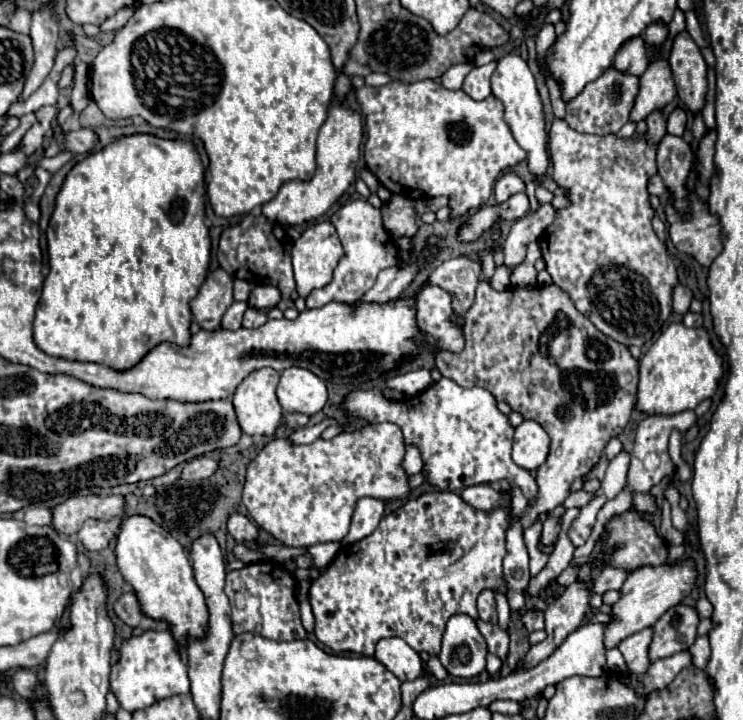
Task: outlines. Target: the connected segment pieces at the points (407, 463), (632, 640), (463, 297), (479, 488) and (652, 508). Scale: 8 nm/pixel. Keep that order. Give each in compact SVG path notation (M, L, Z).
M406 448L404 460L402 460L402 470L408 474L418 474L422 470L420 452L416 452L416 448Z
M644 628L628 638L624 638L618 648L626 660L626 666L634 674L644 674L650 668L650 658L648 658L648 648L652 642L652 628Z
M458 256L440 264L432 274L430 282L452 294L452 306L458 314L460 326L464 326L464 312L472 306L474 290L482 276L482 262L472 262L468 256Z
M474 484L474 486L468 486L462 490L460 498L474 506L474 508L480 508L480 510L486 510L490 512L492 508L498 508L500 504L504 504L504 498L500 496L500 492L496 492L494 488L490 488L488 484Z
M636 494L634 496L634 506L640 512L656 512L656 504L654 504L654 498L650 494Z

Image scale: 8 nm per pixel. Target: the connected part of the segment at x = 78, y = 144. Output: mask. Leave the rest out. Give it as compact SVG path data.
M80 128L76 132L62 132L62 150L68 150L72 154L86 154L92 150L96 142L96 134L92 130Z

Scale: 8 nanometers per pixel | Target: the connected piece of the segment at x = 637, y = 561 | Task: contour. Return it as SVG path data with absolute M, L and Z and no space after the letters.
M624 512L624 516L612 516L606 530L610 534L604 548L608 548L612 540L620 540L620 544L624 544L624 548L616 552L616 560L612 560L610 566L622 566L632 572L640 566L664 564L668 558L666 544L658 538L654 526L642 520L638 514Z

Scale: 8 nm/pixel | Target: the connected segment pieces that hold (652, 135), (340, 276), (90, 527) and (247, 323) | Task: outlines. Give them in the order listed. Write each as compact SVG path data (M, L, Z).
M660 110L658 112L652 112L646 118L646 126L648 126L648 130L646 130L646 140L648 142L656 144L656 142L660 142L664 138L664 134L666 134L666 120L662 118L662 112Z
M368 200L348 202L338 212L332 214L330 222L332 222L332 226L336 228L336 232L340 236L340 242L344 246L344 256L340 258L340 262L334 270L334 280L324 288L314 290L306 298L308 308L322 308L330 302L352 304L352 302L360 300L360 296L372 288L372 284L376 282L376 276L378 276L380 270L396 266L396 256L398 256L396 244L394 244L394 240L390 238L390 234L386 232L384 224L382 224L380 210L370 206Z
M86 520L80 532L76 534L78 540L84 544L86 550L104 550L108 542L114 538L114 532L110 530L108 522L102 520Z
M248 308L248 310L244 312L244 322L242 322L242 326L244 326L244 328L256 328L256 326L262 326L266 320L268 320L268 318L266 318L266 314L264 314L262 310Z

